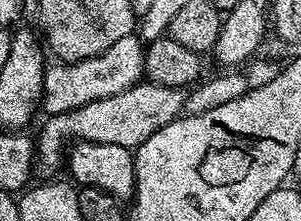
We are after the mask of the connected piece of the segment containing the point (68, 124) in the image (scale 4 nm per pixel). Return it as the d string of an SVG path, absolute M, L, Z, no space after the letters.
M141 82L136 84L130 90L126 90L122 94L114 94L114 98L102 98L90 102L81 108L75 108L69 112L63 112L57 116L48 116L45 124L40 128L40 137L37 135L34 140L34 156L44 168L61 167L62 161L66 156L66 143L64 139L67 136L76 136L77 141L89 140L90 142L110 142L114 146L122 146L123 148L131 148L133 150L139 148L142 142L146 142L146 138L150 138L150 134L154 134L158 130L162 130L162 126L166 126L170 122L174 122L184 112L185 93L178 88L171 88L168 85L149 84Z

